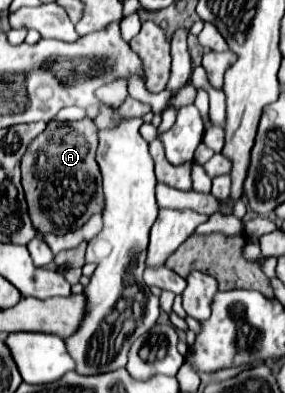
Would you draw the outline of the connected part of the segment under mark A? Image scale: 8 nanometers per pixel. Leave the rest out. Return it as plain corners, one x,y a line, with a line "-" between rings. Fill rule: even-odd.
83,118
69,126
53,126
49,122
29,144
21,158
21,184
35,230
67,234
81,228
93,214
103,210
101,172
95,162
95,150
97,126
91,118

